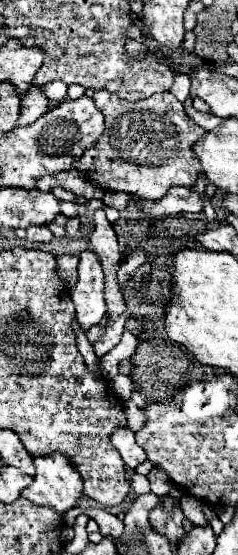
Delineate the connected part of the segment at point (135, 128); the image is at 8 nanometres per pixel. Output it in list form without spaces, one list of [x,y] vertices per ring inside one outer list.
[[[98,90],[92,100],[104,114],[106,130],[96,140],[96,146],[82,152],[80,160],[76,160],[76,170],[104,190],[128,192],[148,200],[160,200],[172,186],[194,186],[194,180],[200,176],[200,162],[192,146],[206,130],[186,116],[182,102],[174,94],[164,92],[148,100],[126,102],[108,90]]]

